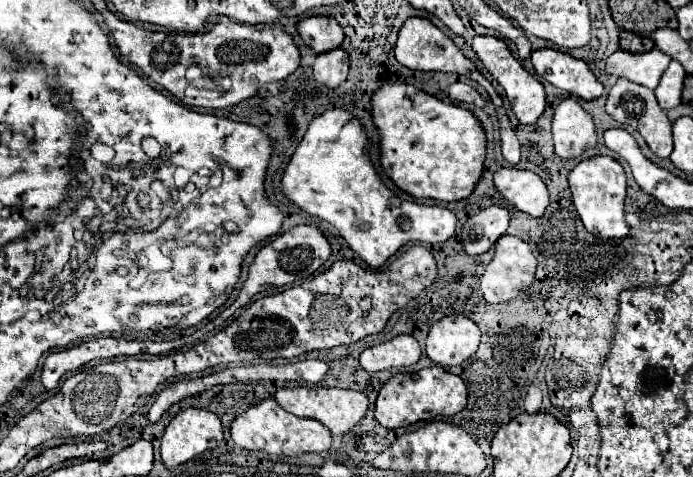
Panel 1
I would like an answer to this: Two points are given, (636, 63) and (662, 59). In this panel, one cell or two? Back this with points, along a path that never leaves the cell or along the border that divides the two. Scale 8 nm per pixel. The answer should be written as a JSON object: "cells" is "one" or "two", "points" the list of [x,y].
{"cells":"one","points":[[649,62]]}

